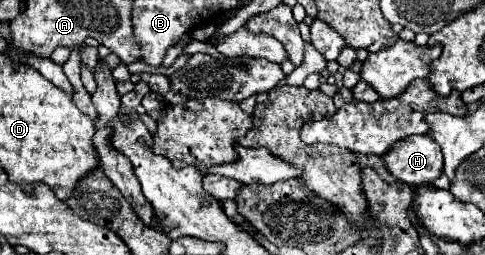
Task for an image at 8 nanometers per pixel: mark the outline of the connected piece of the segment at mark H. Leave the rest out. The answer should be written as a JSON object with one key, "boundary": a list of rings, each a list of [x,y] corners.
{"boundary":[[[429,134],[399,140],[383,160],[387,162],[389,172],[409,186],[433,184],[443,172],[439,144]]]}

